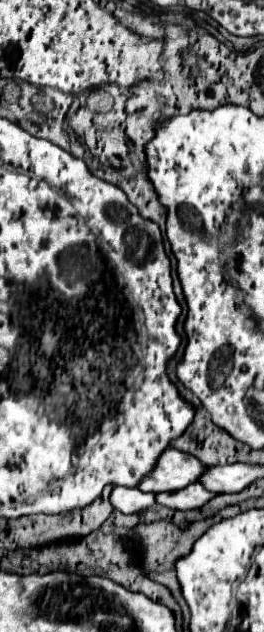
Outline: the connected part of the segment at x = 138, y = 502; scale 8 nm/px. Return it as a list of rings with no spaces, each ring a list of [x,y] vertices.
[[[115,486],[111,494],[111,502],[115,510],[121,510],[123,514],[139,514],[141,510],[151,508],[155,504],[155,494],[147,494],[127,486]]]

